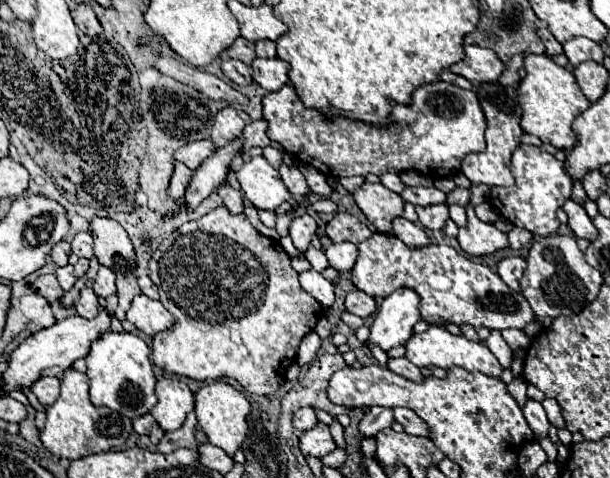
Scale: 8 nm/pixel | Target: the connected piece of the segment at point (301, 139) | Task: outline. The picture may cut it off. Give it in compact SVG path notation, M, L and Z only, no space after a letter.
M435 82L435 84L425 84L413 92L413 102L409 106L393 104L391 120L393 124L385 128L373 128L369 124L349 120L349 118L325 118L317 110L307 110L299 96L295 94L295 88L291 84L285 84L277 92L269 92L263 98L263 120L267 120L267 136L275 142L279 142L289 154L299 156L301 162L315 166L319 172L325 176L341 178L341 176L367 176L367 174L401 174L407 170L421 172L429 178L447 178L451 174L457 174L461 170L461 160L469 152L483 152L485 150L485 114L481 110L481 104L477 100L477 94L473 90L463 90L447 82Z

